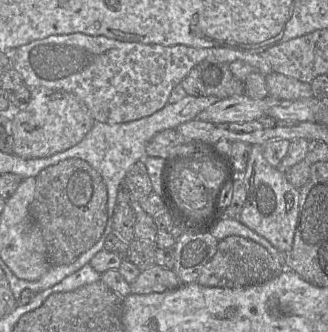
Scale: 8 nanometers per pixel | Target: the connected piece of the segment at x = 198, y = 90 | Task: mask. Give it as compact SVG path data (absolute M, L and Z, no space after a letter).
M203 61L182 80L188 95L196 97L216 96L226 99L245 94L244 82L231 72L230 63Z

